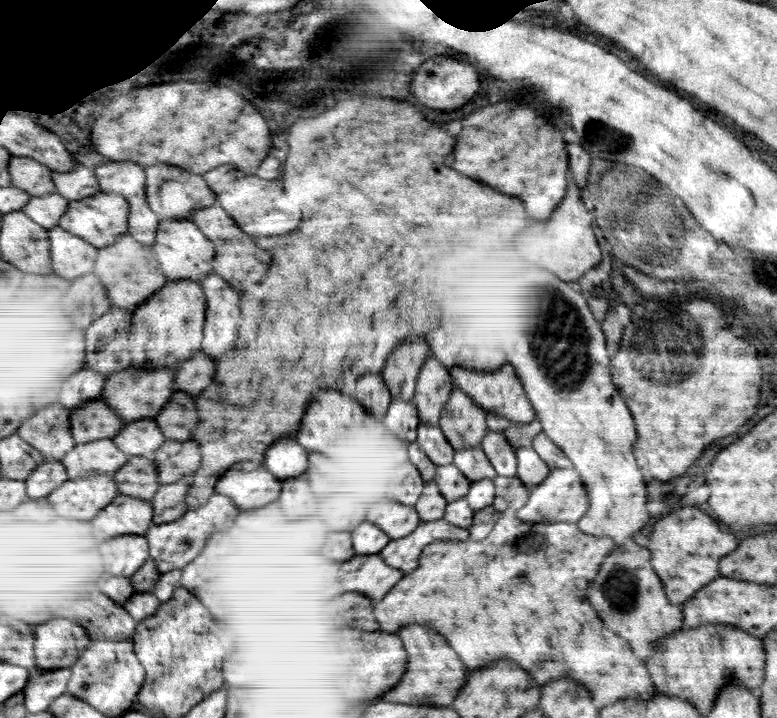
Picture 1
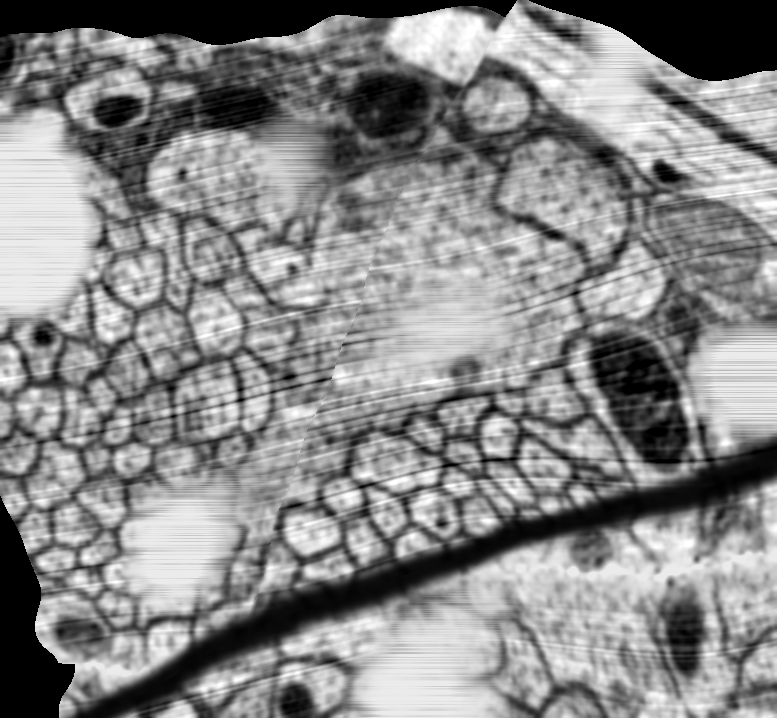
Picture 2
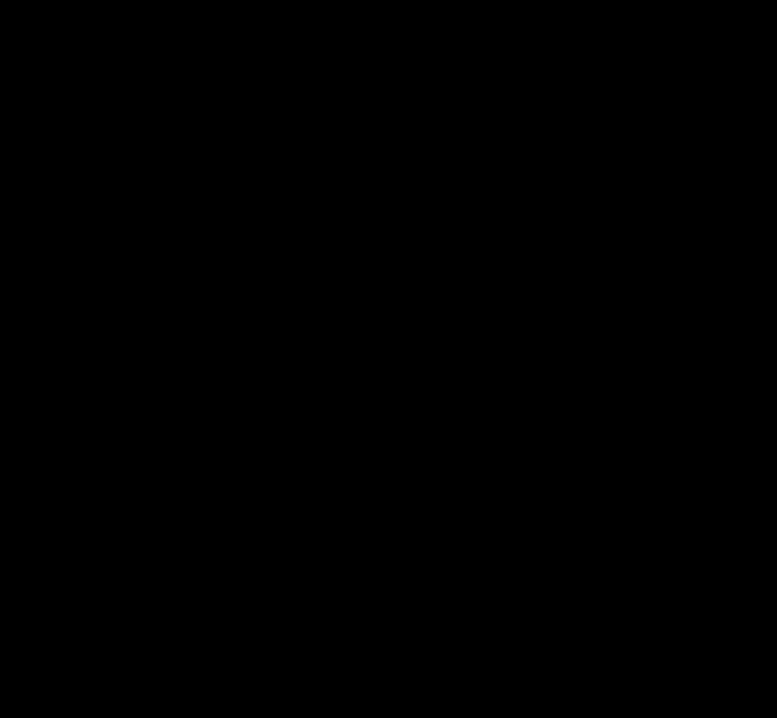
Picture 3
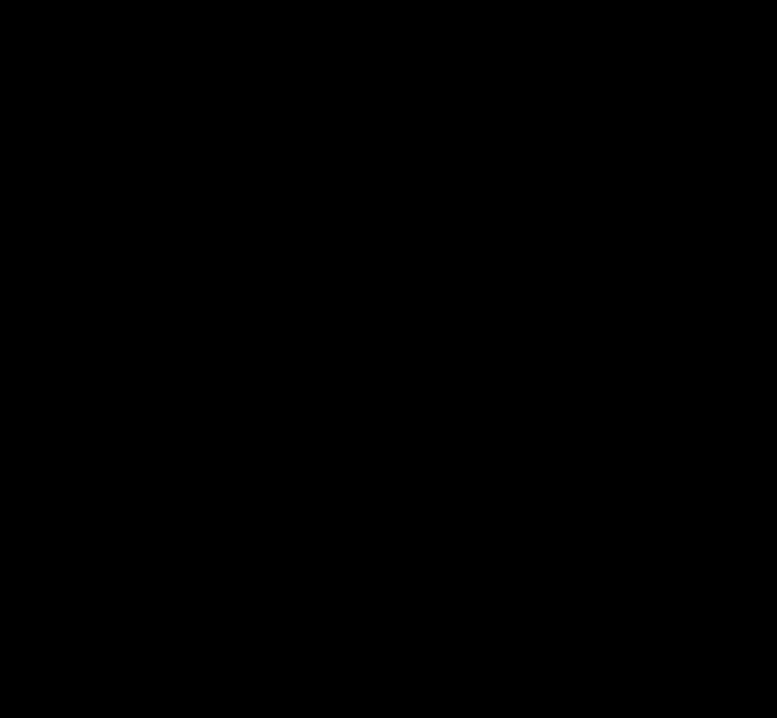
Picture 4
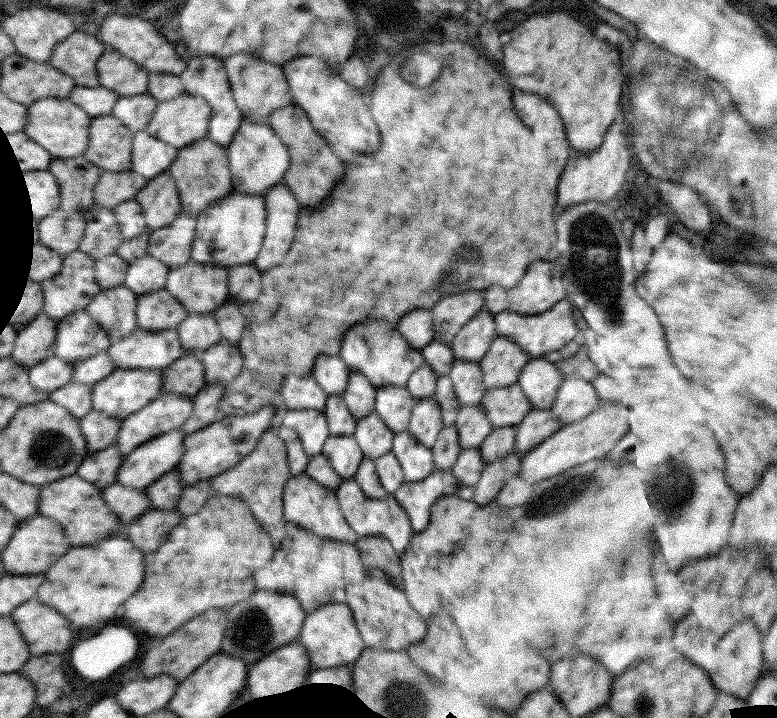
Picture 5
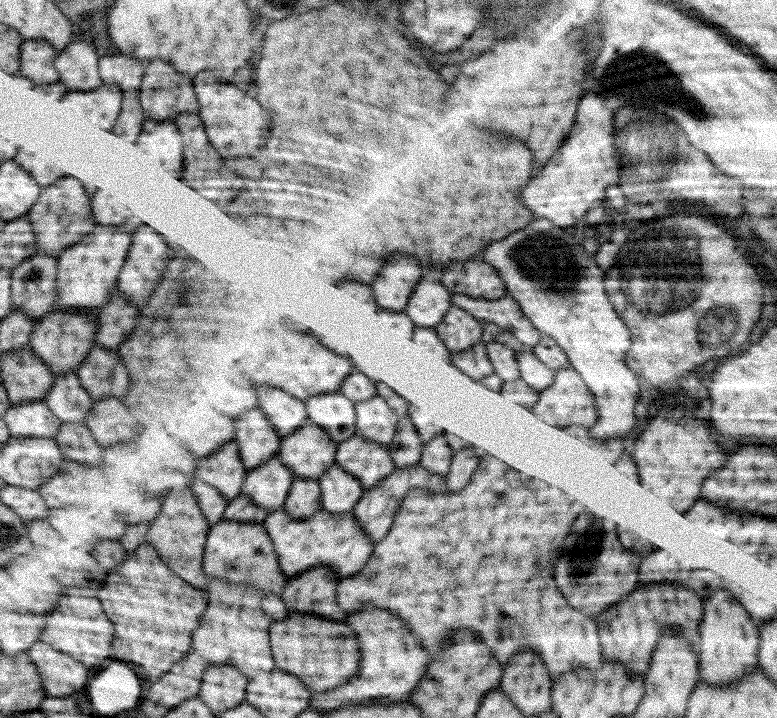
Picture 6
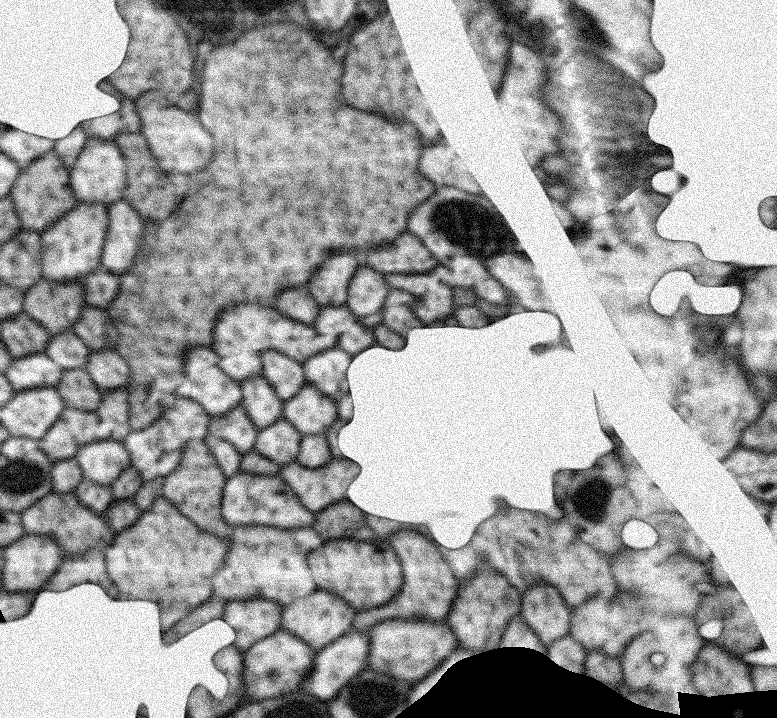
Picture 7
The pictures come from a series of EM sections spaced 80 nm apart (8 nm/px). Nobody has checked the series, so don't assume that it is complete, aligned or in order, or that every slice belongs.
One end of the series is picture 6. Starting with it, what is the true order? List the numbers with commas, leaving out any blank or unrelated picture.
6, 7, 1, 2, 5

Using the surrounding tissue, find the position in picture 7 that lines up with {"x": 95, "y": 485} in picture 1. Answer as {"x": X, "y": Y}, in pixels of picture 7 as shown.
{"x": 41, "y": 404}

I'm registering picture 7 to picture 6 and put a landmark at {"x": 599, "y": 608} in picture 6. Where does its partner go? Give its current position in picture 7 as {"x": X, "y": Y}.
{"x": 611, "y": 541}

